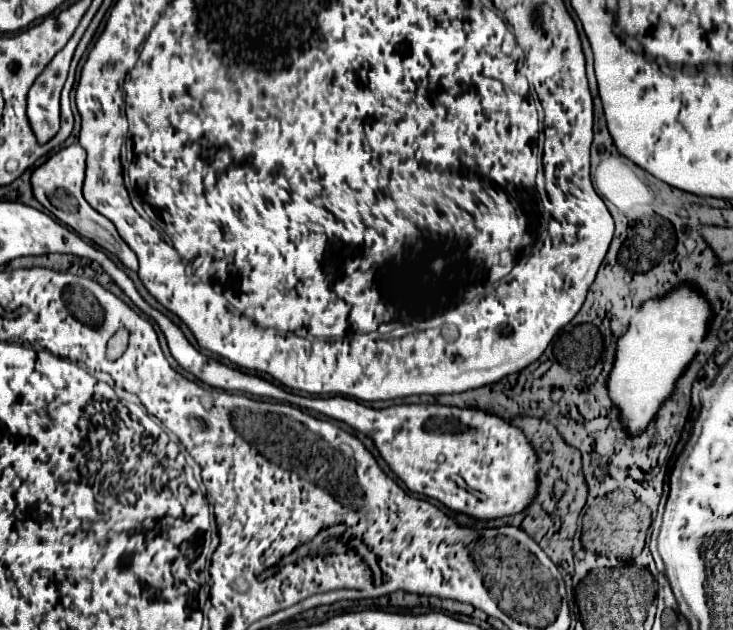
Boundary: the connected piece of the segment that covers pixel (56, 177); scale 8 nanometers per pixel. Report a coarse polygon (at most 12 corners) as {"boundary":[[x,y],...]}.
{"boundary":[[86,151],[32,173],[34,197],[66,227],[138,271],[136,253],[82,197]]}

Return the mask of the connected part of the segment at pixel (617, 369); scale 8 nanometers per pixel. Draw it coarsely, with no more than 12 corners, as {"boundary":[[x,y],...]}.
{"boundary":[[692,287],[648,301],[620,337],[610,399],[644,431],[704,341]]}

